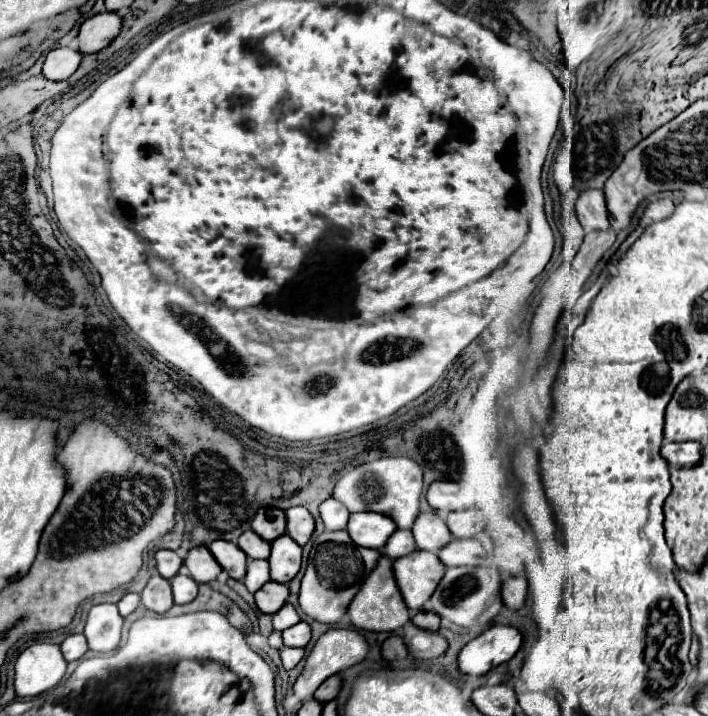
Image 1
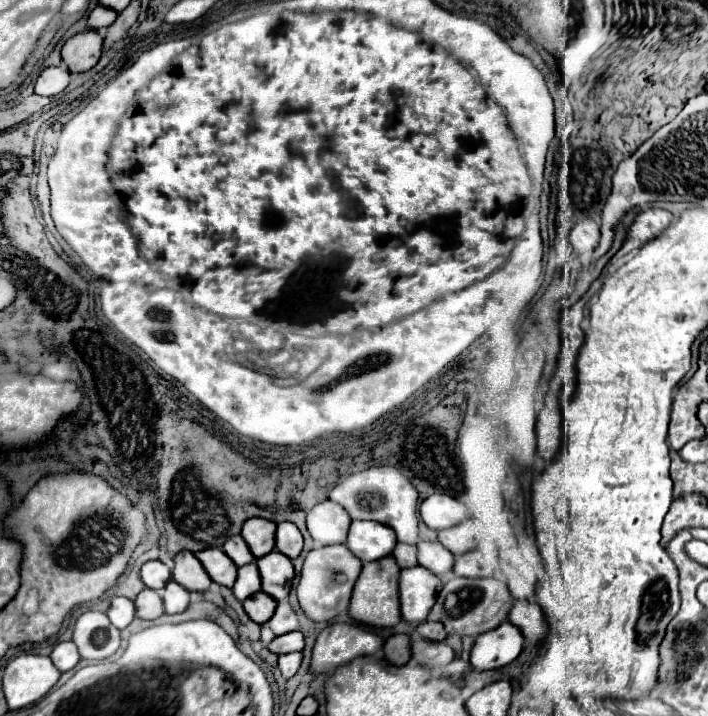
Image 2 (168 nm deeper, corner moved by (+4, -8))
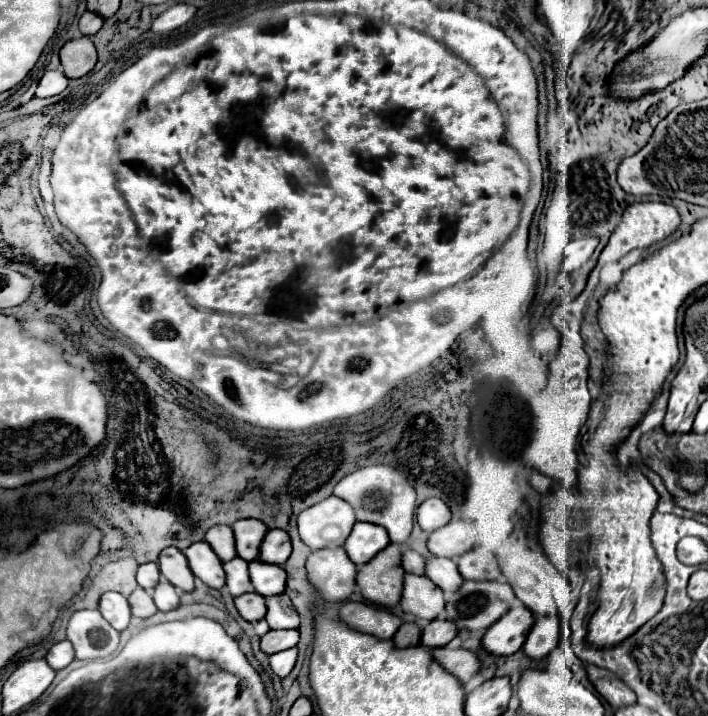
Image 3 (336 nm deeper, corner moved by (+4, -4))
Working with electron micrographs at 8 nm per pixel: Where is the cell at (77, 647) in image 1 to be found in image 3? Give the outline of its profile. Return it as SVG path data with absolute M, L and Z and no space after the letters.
M69 640L57 642L57 644L47 652L47 656L45 656L47 664L49 664L53 670L65 668L73 658L75 658L75 654L73 654L73 646L71 646Z

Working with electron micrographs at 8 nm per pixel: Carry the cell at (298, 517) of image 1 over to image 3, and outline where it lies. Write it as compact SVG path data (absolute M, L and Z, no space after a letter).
M269 530L263 538L263 544L259 548L259 556L257 560L263 560L265 564L277 564L283 566L285 560L291 554L291 542L285 530Z

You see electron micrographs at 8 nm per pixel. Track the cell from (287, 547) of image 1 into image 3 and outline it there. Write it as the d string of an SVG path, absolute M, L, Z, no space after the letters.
M253 560L253 562L249 562L249 578L251 578L253 590L257 594L261 594L263 598L269 598L269 596L281 594L285 590L287 574L281 566Z

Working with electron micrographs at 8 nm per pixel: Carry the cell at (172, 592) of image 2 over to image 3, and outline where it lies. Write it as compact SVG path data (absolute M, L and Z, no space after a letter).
M161 580L153 588L153 602L155 602L157 610L161 610L161 612L173 610L179 606L179 592L167 580Z

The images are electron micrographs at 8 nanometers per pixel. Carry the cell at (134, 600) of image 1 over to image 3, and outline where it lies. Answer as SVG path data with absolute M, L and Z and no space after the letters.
M105 592L101 596L101 600L99 600L99 612L119 632L129 626L129 620L131 620L129 602L127 602L125 596L121 596L117 592Z

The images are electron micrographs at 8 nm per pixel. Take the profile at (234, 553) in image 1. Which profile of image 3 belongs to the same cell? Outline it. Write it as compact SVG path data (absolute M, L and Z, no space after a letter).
M195 542L185 550L185 558L195 578L203 580L209 588L221 588L225 584L225 574L221 560L215 558L215 552L205 542Z

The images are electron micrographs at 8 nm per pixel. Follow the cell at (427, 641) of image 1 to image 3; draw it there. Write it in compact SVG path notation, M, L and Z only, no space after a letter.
M435 648L431 650L433 658L447 670L451 672L461 684L467 684L481 668L479 658L465 648Z

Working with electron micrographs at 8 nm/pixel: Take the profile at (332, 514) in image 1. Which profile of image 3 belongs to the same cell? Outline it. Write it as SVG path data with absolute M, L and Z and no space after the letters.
M329 496L327 500L303 510L299 514L297 526L301 540L311 550L319 550L329 546L343 546L355 522L357 518L351 504L337 496Z

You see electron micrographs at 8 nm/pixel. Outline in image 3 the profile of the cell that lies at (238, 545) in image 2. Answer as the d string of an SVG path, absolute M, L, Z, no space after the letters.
M215 526L209 528L205 534L205 542L213 548L213 552L217 554L217 558L221 562L227 562L231 558L235 558L235 538L233 538L233 530L229 526Z

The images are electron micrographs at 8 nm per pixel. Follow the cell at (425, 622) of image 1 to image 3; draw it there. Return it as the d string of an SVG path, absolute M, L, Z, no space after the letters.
M437 618L423 628L421 644L427 648L439 648L439 646L447 646L455 636L457 636L455 624L451 620Z

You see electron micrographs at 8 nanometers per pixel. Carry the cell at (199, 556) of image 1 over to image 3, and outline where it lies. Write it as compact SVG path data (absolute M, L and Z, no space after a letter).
M165 548L159 554L159 570L165 576L167 582L171 582L175 588L183 590L183 592L191 592L193 590L193 572L189 570L187 558L177 550L177 548Z

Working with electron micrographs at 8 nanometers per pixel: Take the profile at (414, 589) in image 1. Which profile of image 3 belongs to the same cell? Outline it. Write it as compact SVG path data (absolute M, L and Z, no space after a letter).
M405 574L405 586L401 596L401 610L413 614L417 620L435 620L443 614L445 598L443 592L427 578Z

